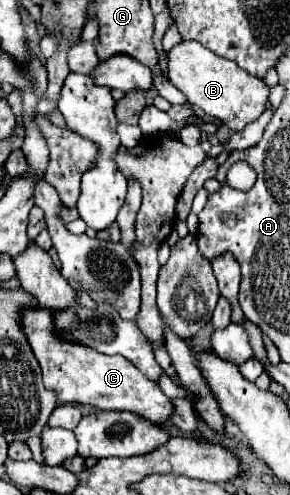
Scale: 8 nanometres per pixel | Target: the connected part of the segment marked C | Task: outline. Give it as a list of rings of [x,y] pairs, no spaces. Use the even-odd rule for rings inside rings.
[[[28,306],[20,312],[20,326],[24,326],[24,336],[36,354],[36,360],[42,368],[44,386],[56,394],[60,402],[76,402],[88,404],[100,410],[128,410],[140,414],[152,424],[162,424],[172,414],[172,402],[160,386],[150,382],[128,362],[124,356],[106,356],[88,348],[80,342],[72,342],[62,338],[54,330],[54,312],[40,306]]]

